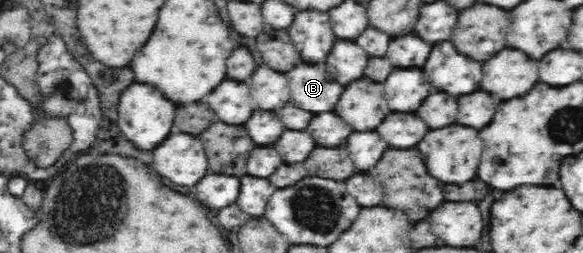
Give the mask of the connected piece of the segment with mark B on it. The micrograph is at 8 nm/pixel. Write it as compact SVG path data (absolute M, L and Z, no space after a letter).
M302 63L286 75L296 107L312 113L334 111L344 87L336 81L336 77L332 77L332 73L328 73L324 63Z

